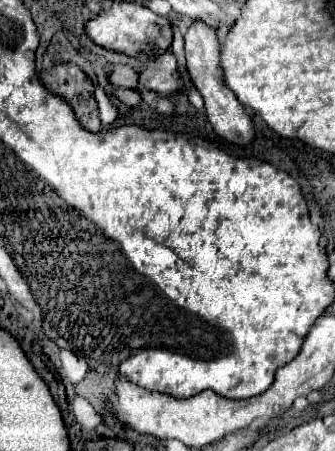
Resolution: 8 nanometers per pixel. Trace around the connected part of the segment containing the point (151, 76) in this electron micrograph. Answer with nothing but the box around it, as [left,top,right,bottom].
[136,49,184,97]

